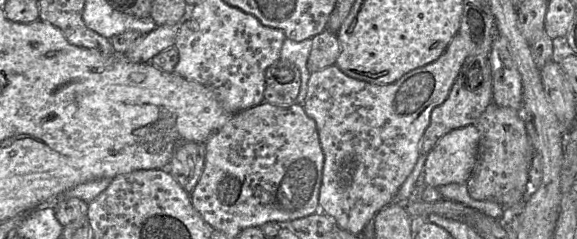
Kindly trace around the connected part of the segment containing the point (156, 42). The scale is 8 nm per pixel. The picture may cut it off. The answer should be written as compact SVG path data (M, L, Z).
M164 25L143 34L133 46L123 53L132 63L148 63L158 53L173 47L178 25Z

